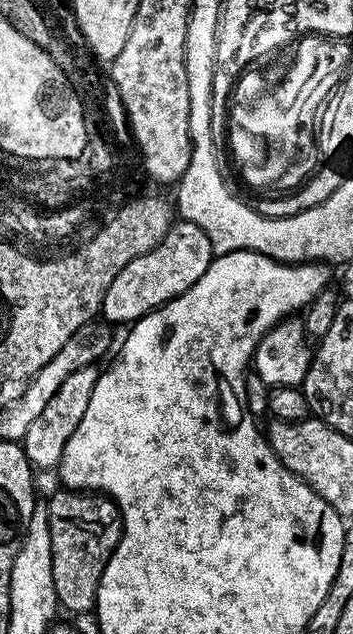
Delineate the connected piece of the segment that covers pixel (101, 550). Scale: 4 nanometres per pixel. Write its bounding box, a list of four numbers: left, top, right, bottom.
[49,491,123,615]

